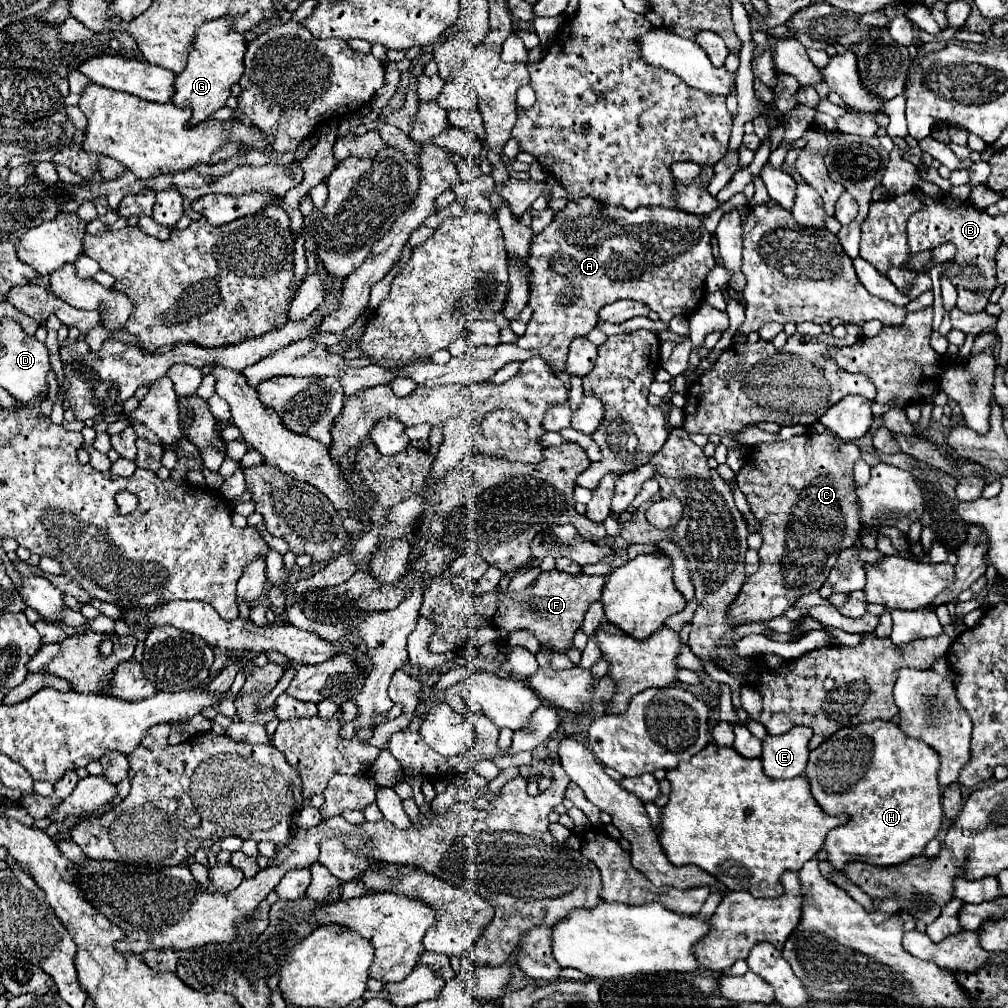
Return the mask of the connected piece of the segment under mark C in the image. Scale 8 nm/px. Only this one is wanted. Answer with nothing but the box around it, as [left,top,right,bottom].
[726,432,860,626]

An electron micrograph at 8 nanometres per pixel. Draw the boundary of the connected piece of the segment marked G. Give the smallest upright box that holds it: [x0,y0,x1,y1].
[172,18,246,126]

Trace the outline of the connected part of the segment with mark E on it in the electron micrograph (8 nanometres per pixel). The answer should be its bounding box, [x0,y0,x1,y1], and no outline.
[762,726,812,780]

